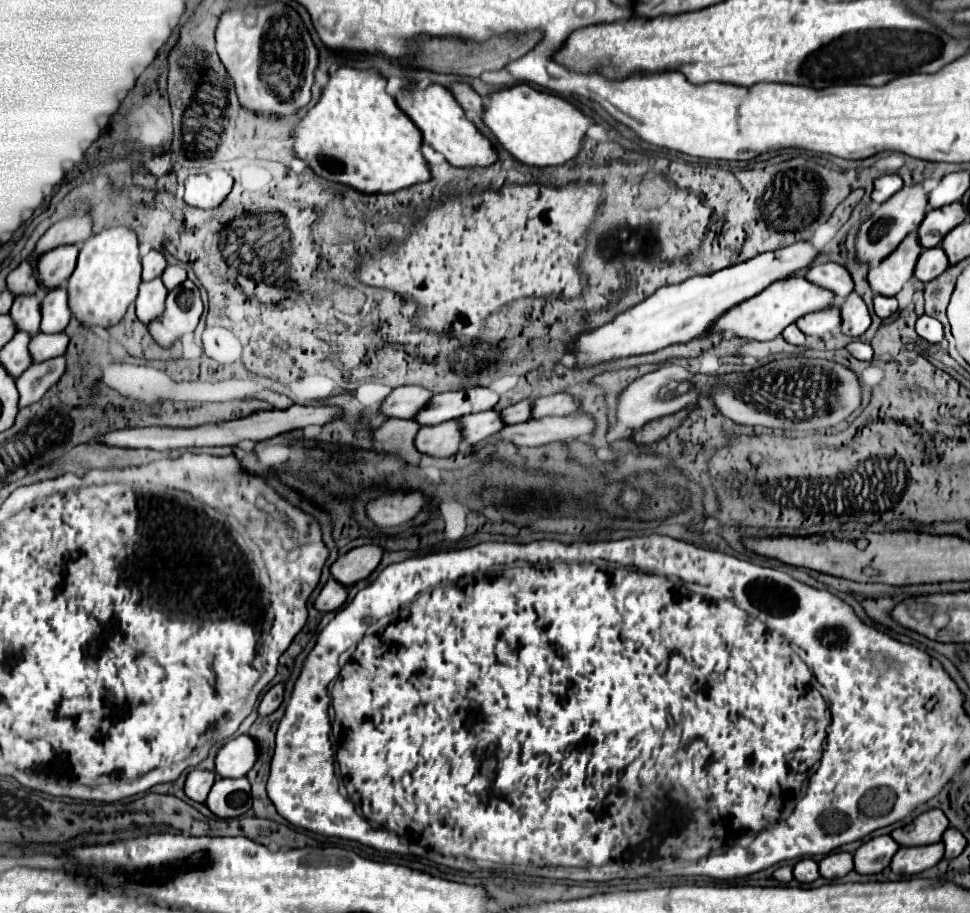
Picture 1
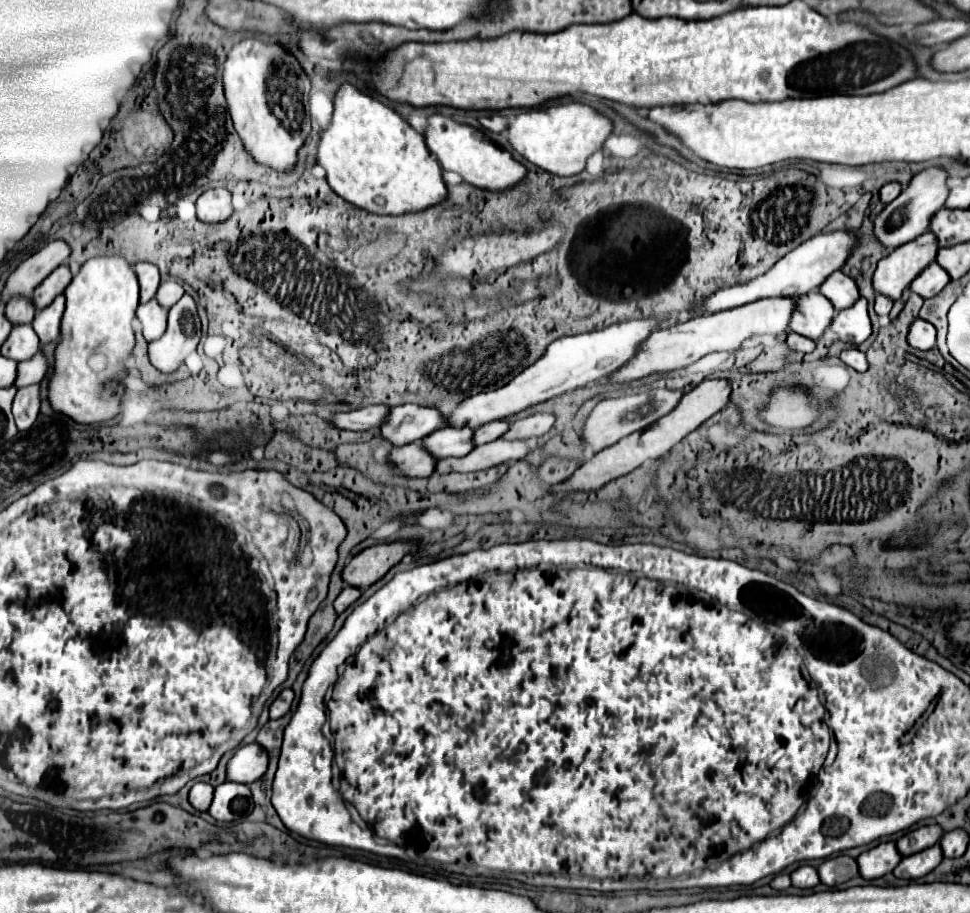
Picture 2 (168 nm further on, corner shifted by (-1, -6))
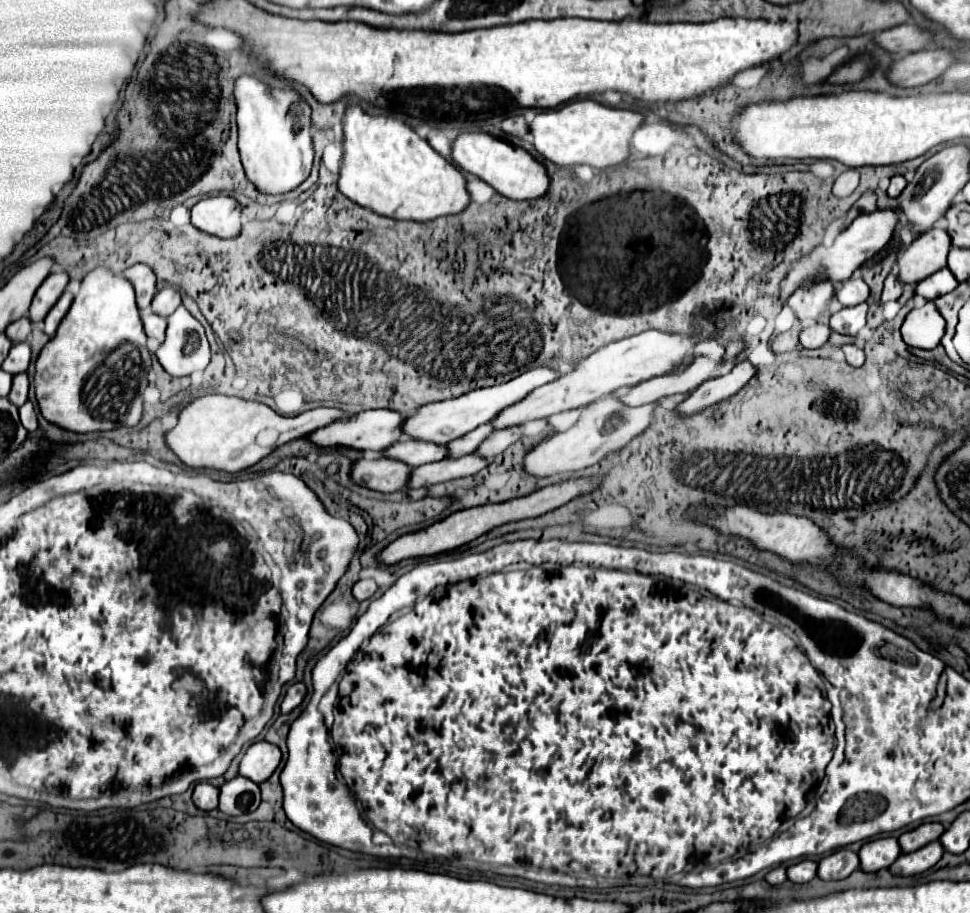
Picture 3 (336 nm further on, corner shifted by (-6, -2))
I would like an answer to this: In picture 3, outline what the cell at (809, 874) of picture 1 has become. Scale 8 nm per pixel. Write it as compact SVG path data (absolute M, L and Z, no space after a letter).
M802 860L802 862L798 862L798 864L792 864L790 868L788 868L788 878L792 880L792 882L810 882L814 876L816 876L816 862L812 862L812 860Z

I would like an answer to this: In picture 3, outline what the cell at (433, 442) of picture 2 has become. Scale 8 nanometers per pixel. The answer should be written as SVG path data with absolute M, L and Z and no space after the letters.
M402 438L400 442L396 442L388 450L384 450L384 454L394 458L394 460L402 460L406 464L410 462L410 466L416 468L416 466L422 466L422 464L446 458L448 448L446 448L446 444L434 444L434 442L426 442L426 440Z

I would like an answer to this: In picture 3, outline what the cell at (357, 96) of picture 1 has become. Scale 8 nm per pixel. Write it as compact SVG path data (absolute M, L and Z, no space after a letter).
M350 104L344 114L342 150L338 190L376 214L396 220L426 222L458 214L470 202L466 180L458 168L392 114L370 116L358 104Z

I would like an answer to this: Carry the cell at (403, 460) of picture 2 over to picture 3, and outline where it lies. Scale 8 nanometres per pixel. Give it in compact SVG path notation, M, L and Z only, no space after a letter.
M380 454L374 460L360 460L352 468L352 476L358 484L378 492L396 492L408 486L412 466Z

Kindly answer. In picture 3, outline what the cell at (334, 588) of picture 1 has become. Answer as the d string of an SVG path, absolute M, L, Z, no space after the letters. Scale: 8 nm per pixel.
M366 578L366 580L358 580L358 582L354 584L354 588L352 588L352 596L354 596L358 602L370 598L374 592L376 592L376 582L370 580L370 578Z

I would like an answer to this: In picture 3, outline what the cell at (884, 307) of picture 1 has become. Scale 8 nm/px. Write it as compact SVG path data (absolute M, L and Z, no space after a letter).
M890 272L886 282L884 282L884 292L882 292L882 302L890 302L890 300L898 300L902 296L902 284L898 282L896 274Z

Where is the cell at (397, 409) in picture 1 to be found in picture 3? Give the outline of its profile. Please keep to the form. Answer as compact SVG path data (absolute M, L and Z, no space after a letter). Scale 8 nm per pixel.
M208 394L190 402L178 416L178 424L166 434L166 444L172 452L192 468L214 468L224 472L240 472L254 466L274 448L288 440L306 436L336 420L346 420L348 414L338 408L316 408L298 416L280 416L260 402L246 402L232 396Z

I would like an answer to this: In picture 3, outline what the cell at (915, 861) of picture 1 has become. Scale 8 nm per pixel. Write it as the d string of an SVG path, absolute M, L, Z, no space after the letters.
M930 842L922 850L910 852L910 854L900 854L894 866L890 866L890 872L896 876L914 876L922 874L928 868L932 868L944 854L944 848L940 842Z

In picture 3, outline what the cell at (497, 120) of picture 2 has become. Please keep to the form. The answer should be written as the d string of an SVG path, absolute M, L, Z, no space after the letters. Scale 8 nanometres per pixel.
M508 116L506 120L502 120L502 130L506 134L512 134L512 136L526 136L528 134L528 124L524 120L524 116Z

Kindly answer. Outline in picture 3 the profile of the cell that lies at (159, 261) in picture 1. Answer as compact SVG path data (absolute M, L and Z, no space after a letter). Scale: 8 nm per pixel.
M136 264L136 266L130 266L124 272L124 276L134 284L138 308L140 310L148 308L154 294L156 294L156 274L154 274L154 270L148 264Z

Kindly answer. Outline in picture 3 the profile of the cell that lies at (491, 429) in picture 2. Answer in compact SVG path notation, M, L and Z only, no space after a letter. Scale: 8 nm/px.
M484 424L484 426L478 426L476 430L472 430L470 434L452 440L448 444L450 446L448 448L450 450L450 456L452 458L460 458L460 456L466 456L466 454L476 452L478 446L482 444L482 440L486 440L490 436L490 432L494 432L494 426L492 424Z

